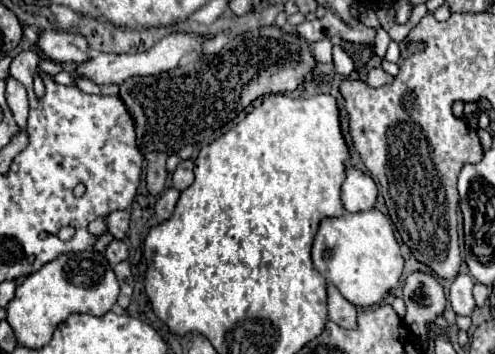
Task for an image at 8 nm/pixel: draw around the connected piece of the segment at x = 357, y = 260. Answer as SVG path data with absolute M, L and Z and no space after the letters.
M378 209L344 213L338 219L324 219L314 237L312 261L326 281L334 283L342 297L354 307L380 305L390 291L398 287L404 271L400 245L388 219Z

